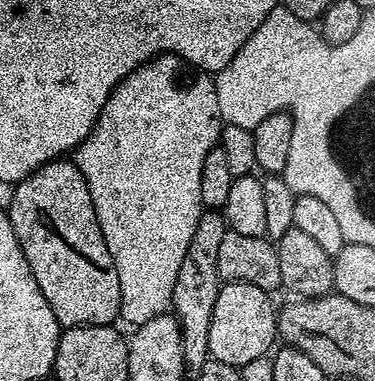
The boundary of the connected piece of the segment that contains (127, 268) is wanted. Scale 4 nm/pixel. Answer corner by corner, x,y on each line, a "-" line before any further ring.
167,54
164,56
157,57
153,60
149,60
148,63
140,65
138,69
132,74
128,74
121,80
121,82
114,87
112,94
108,98
108,102
104,102
104,110
100,110
100,118
94,123
94,128
90,132
90,135
86,137
86,141
78,148
74,149
72,153
72,159
74,165
80,170
80,174
84,174
84,178
88,182
88,194
92,194
92,206
96,210
96,218
100,222
100,234
104,234
104,242
108,246
108,254
112,254
112,262
116,266
116,278
120,278
120,298
122,299
122,311
120,313
121,319
127,320
130,326
137,326
148,322
152,318
157,316
167,315
172,308
172,290
176,290
176,274
180,274
180,266
184,262
184,254
188,254
188,242
192,242
192,234
196,234
196,226
200,222
202,213
204,211
202,207
202,199
200,198
200,174
204,170
204,158
208,158
208,154
213,148
219,143
222,135
223,118
220,114
220,102
216,102
216,86
214,80
209,75
198,74
195,75
195,80
190,80
186,85
182,85
178,81
178,64
180,65
179,57
173,54

